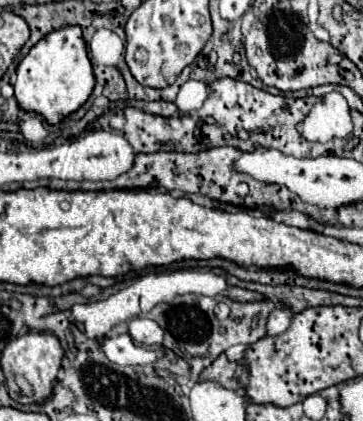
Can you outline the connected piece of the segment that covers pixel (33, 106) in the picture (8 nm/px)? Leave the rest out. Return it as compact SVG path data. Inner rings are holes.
M67 25L59 31L51 31L45 35L31 51L23 57L17 67L15 79L15 99L23 111L39 113L47 123L55 125L65 119L69 113L77 111L91 95L95 87L95 75L87 51L87 43L83 39L81 27Z

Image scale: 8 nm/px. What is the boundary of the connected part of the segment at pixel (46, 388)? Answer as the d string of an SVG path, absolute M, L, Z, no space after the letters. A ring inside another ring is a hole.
M27 333L27 335L13 339L1 353L1 367L3 367L5 379L7 379L9 395L19 403L45 401L51 395L53 381L57 379L57 371L61 367L61 357L63 357L63 349L59 345L59 339L53 333ZM17 377L23 377L29 381L29 385L33 387L33 395L25 395L21 391L21 387L17 385Z

